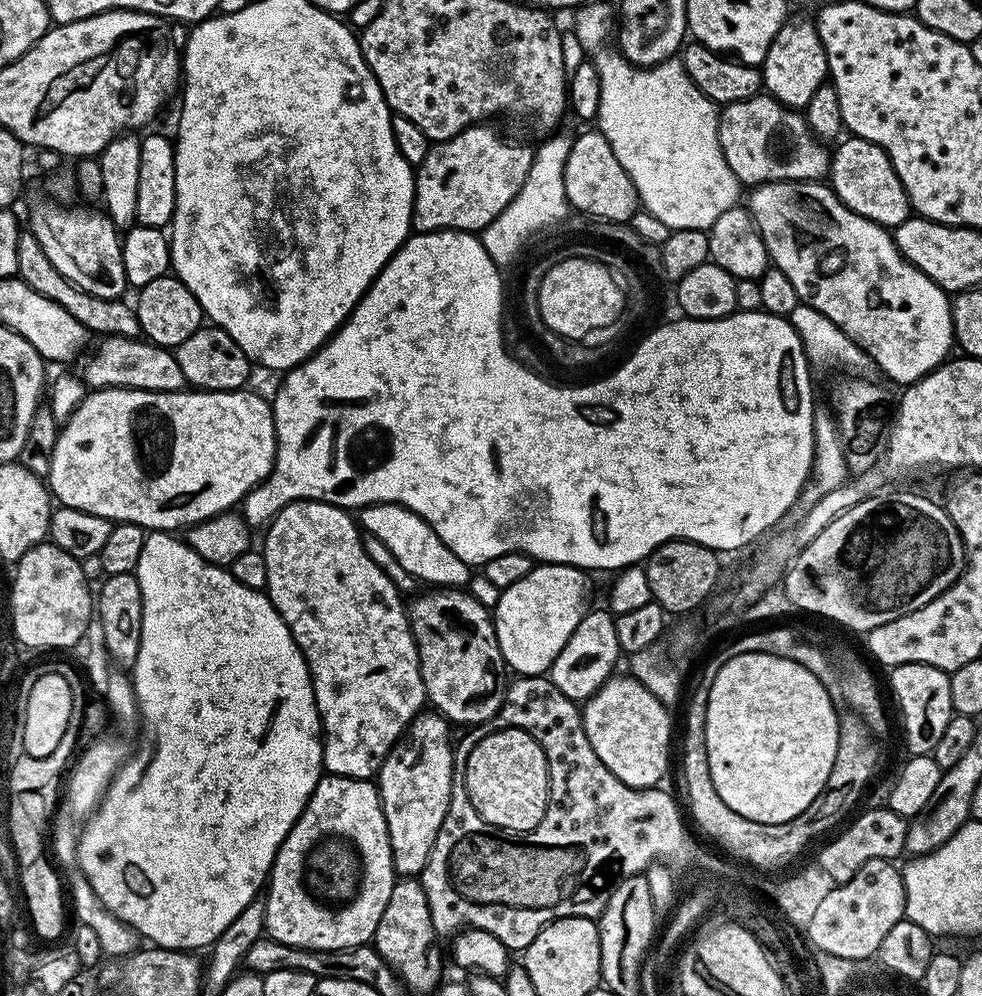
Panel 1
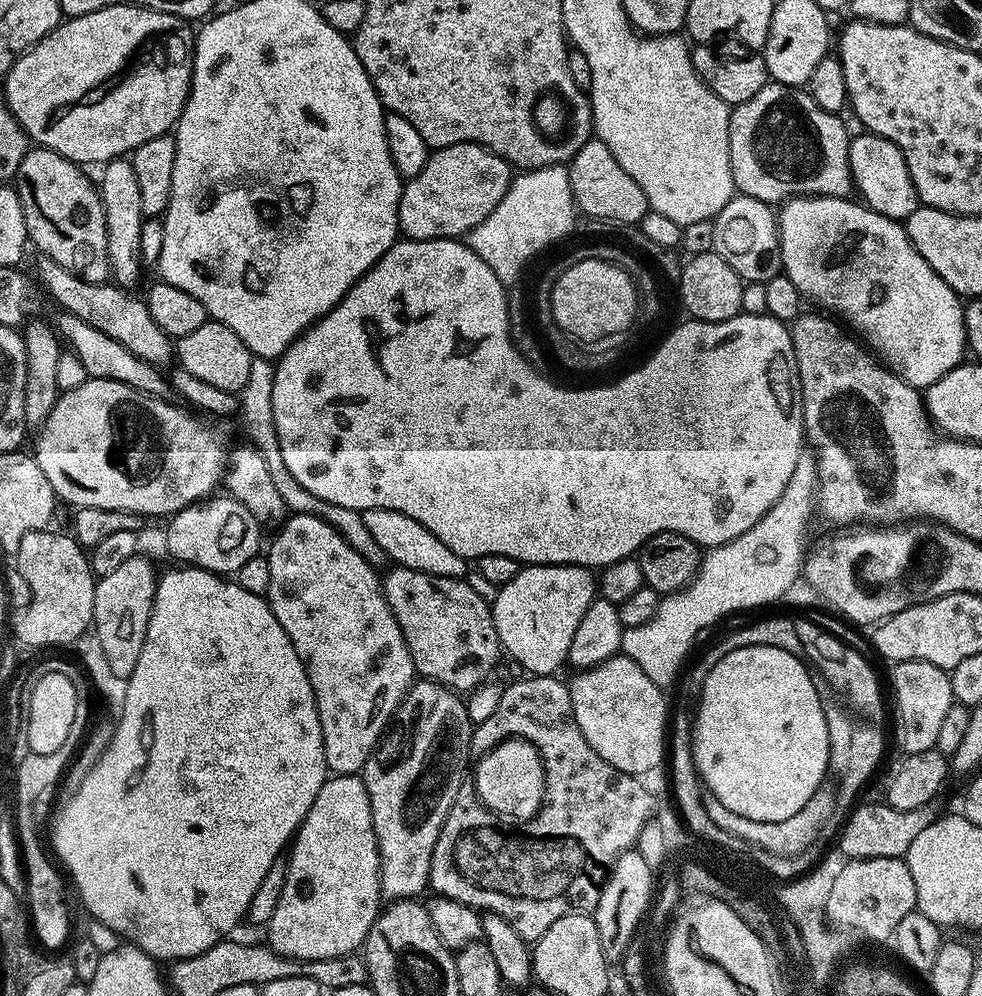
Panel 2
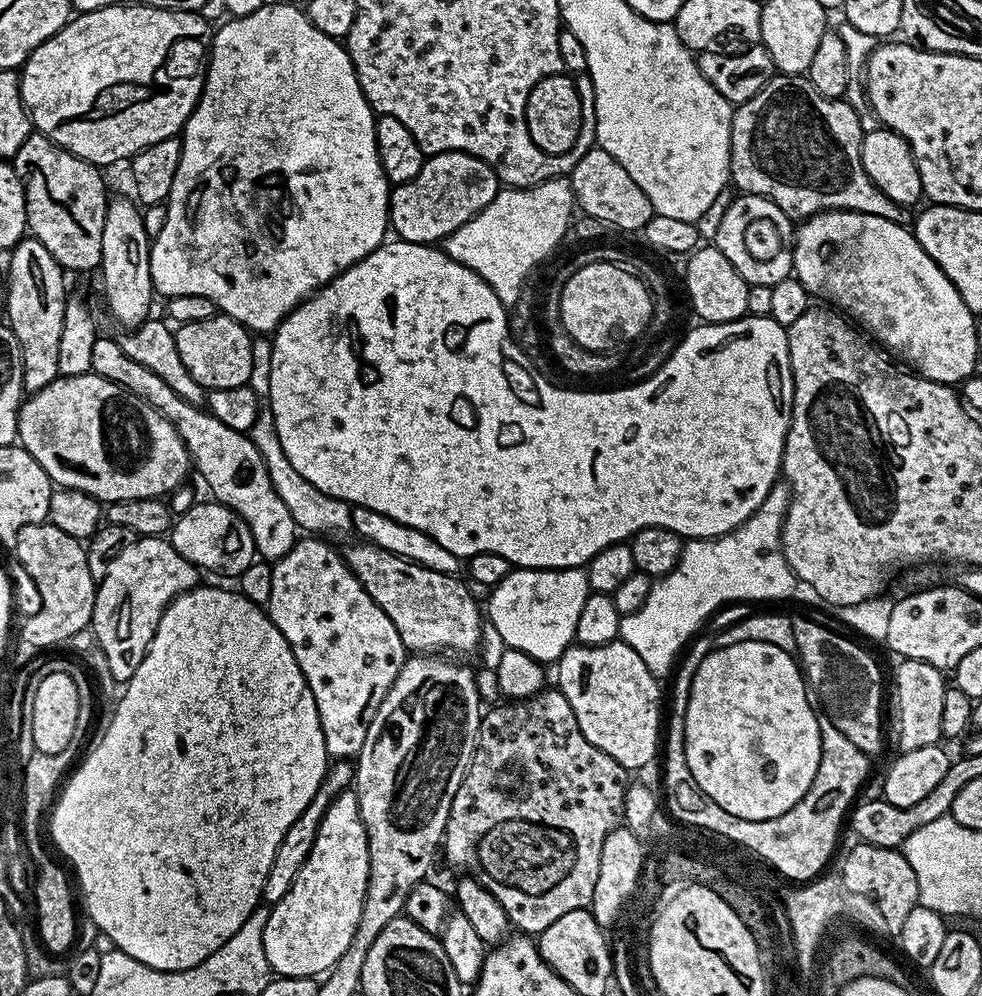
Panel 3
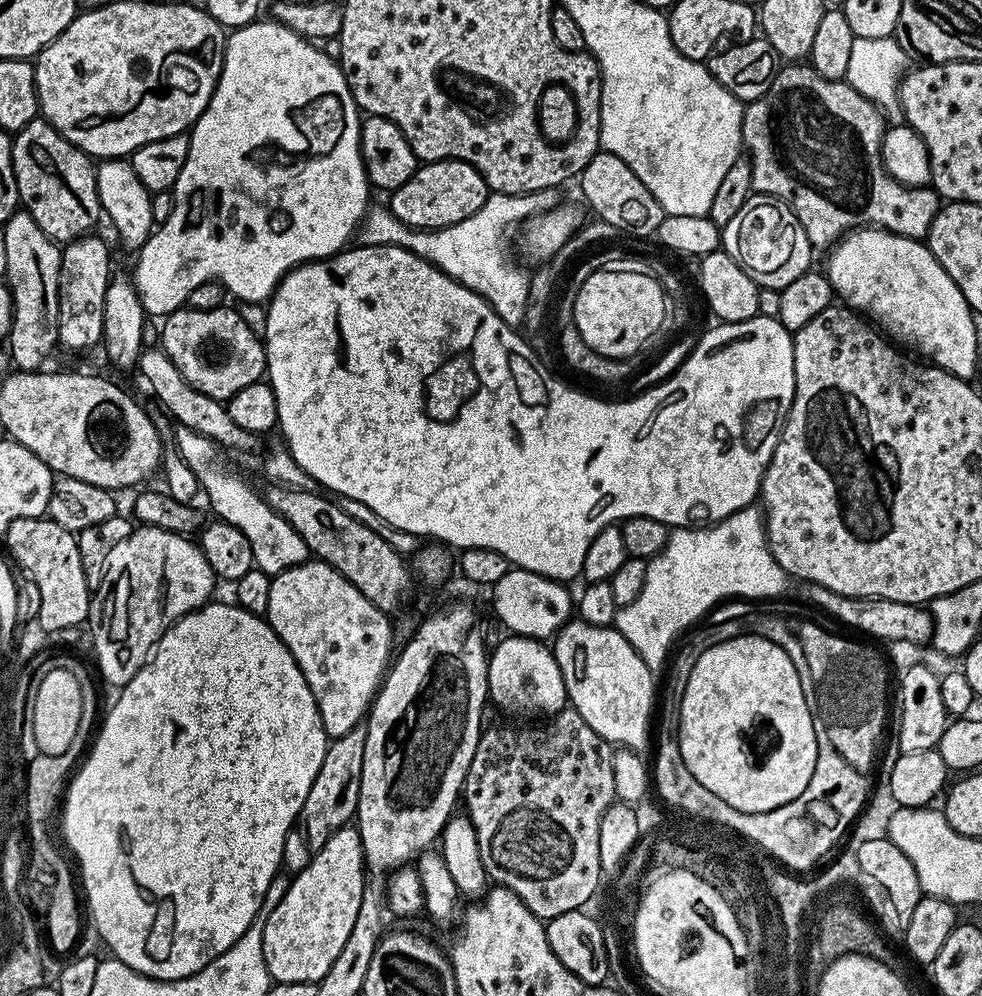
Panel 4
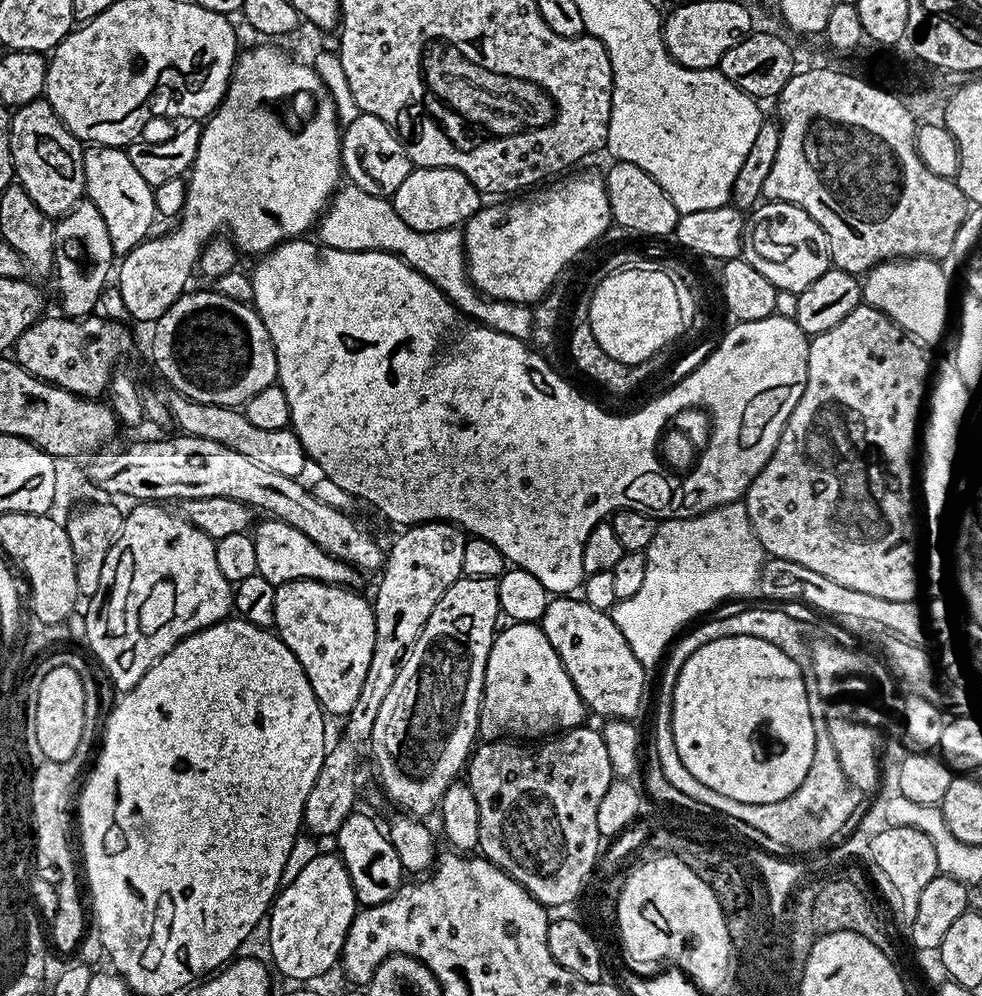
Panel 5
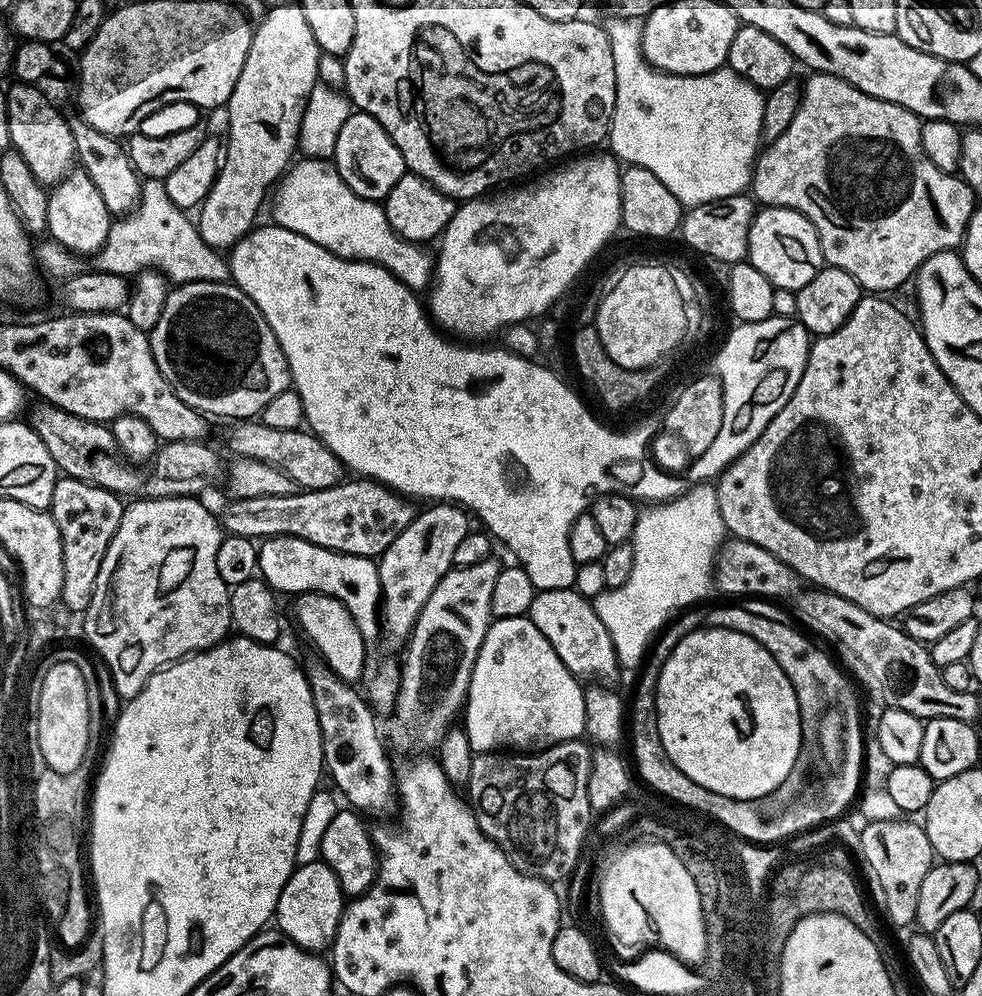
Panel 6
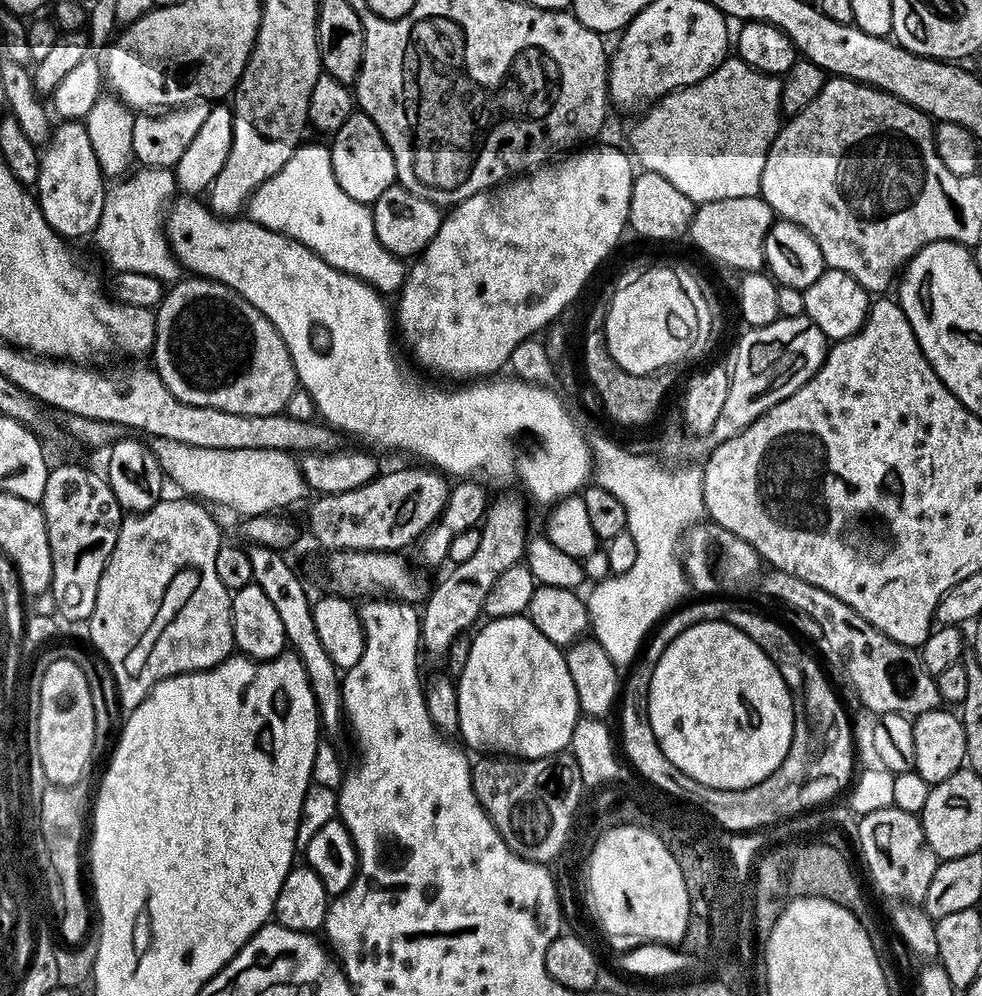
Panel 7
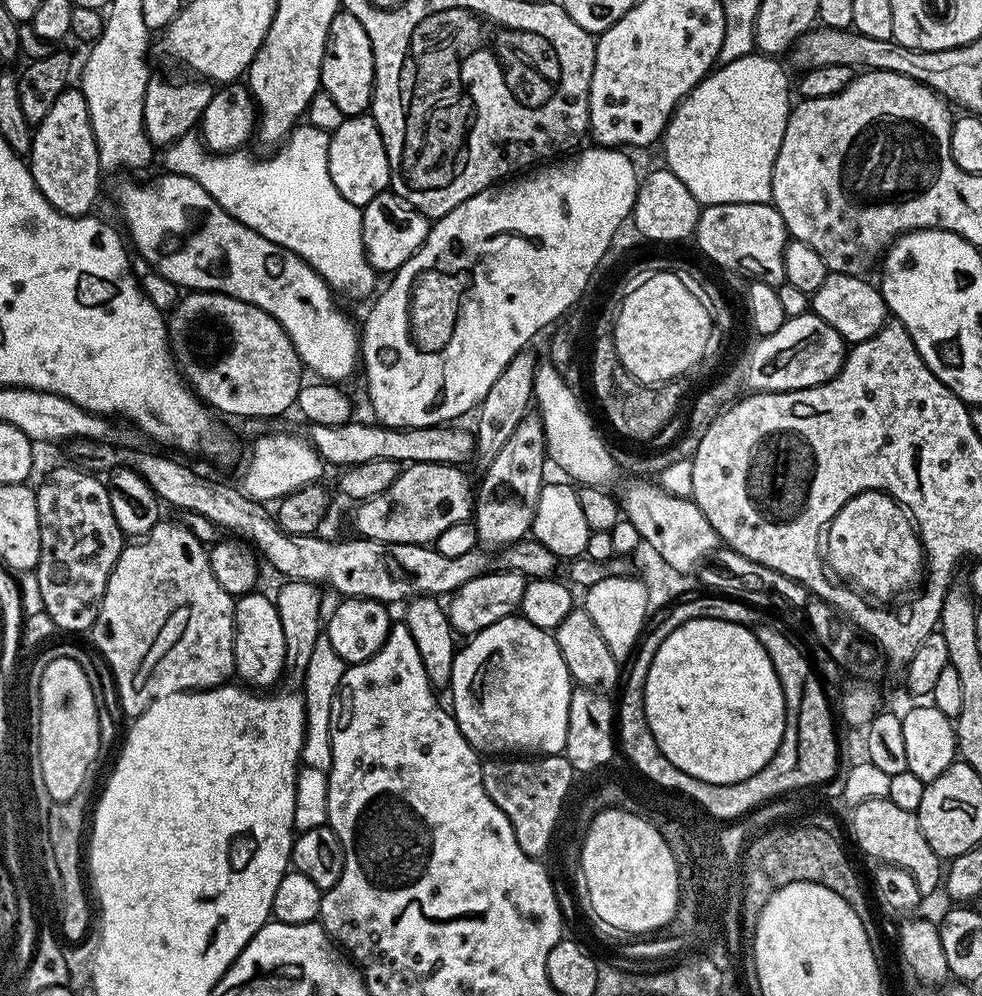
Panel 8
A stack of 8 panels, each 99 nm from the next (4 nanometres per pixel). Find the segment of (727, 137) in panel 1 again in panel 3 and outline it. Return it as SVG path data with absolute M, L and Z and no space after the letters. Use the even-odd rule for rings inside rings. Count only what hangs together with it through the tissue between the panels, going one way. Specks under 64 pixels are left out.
M807 75L773 76L769 84L754 94L754 98L733 111L731 183L737 184L741 193L772 200L796 222L803 222L825 210L865 212L878 218L903 221L905 209L886 198L886 194L870 182L862 166L862 142L866 128L860 125L859 114L848 102L844 98L831 100L818 94Z

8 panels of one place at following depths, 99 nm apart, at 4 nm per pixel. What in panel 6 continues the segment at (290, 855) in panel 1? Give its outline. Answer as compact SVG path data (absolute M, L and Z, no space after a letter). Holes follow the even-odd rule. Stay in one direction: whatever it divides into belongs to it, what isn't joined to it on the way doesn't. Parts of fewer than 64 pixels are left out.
M321 859L301 864L293 871L278 898L274 924L283 939L292 941L305 952L320 954L323 948L325 951L332 947L345 903L342 886L338 886L338 878L334 878L334 870L330 870L330 866L326 866Z

